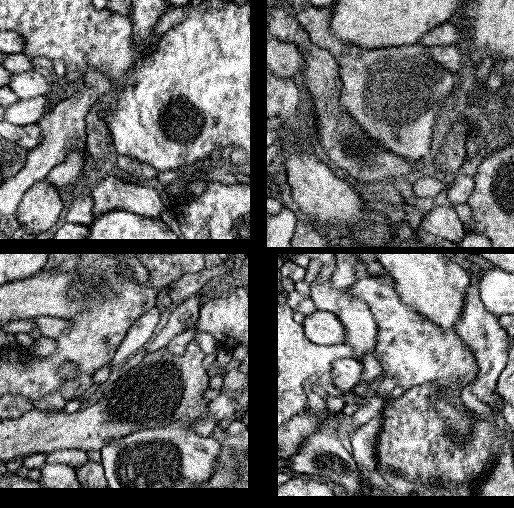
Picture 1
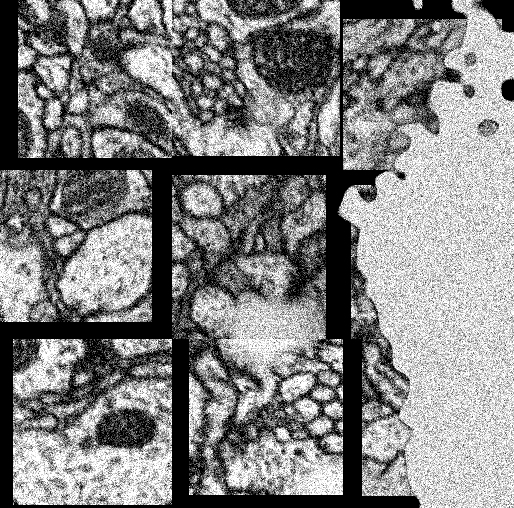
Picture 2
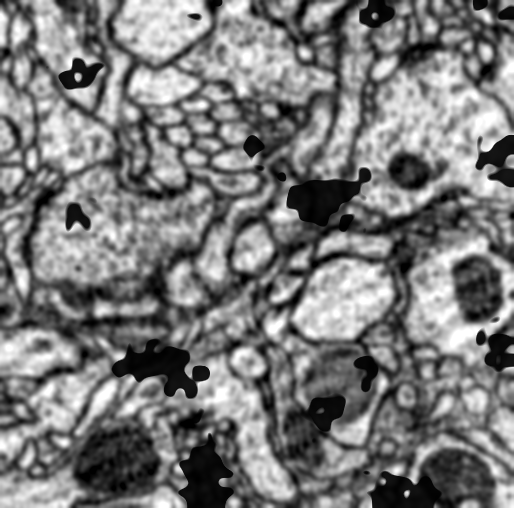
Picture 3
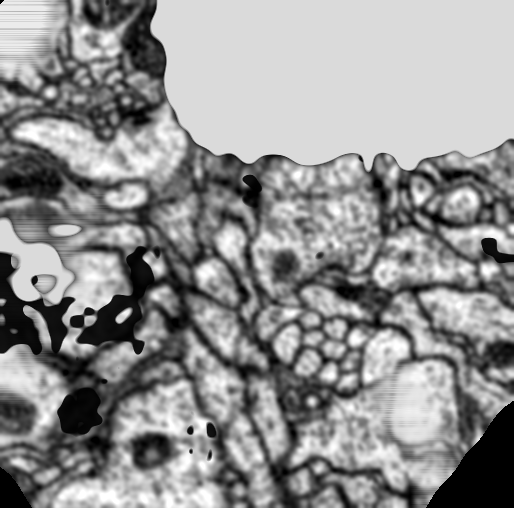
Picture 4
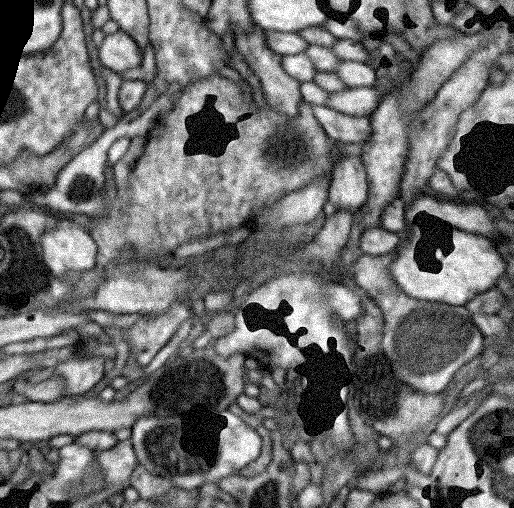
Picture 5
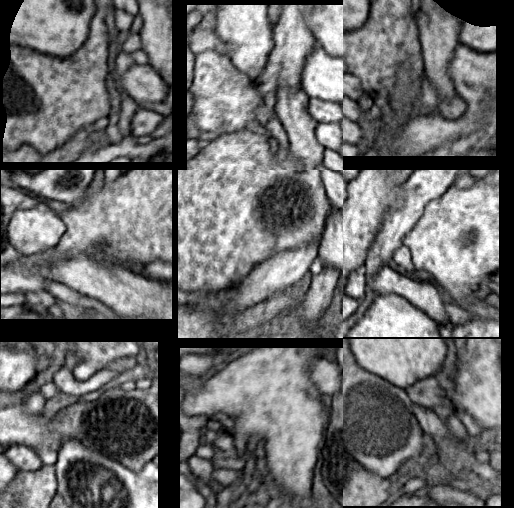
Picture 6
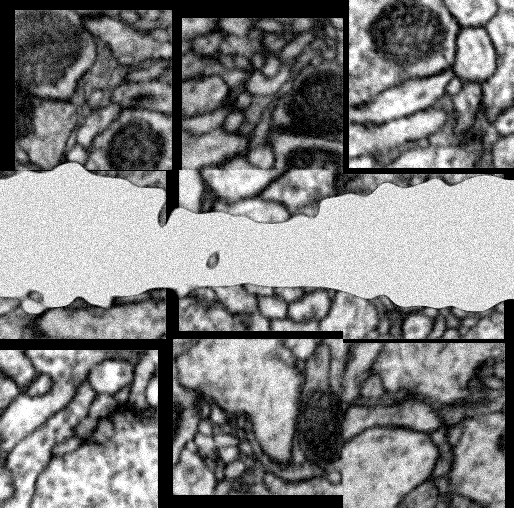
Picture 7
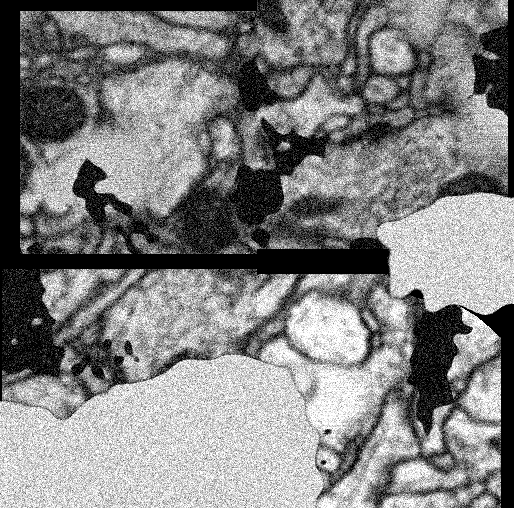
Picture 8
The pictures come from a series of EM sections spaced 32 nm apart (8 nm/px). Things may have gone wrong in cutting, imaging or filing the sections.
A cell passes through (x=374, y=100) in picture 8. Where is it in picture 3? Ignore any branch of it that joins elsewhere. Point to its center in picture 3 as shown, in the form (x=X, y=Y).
(x=11, y=178)

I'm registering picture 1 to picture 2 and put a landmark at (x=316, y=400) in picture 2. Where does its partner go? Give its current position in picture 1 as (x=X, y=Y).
(x=15, y=92)

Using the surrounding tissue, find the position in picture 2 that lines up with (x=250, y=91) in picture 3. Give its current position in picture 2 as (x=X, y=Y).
(x=303, y=451)

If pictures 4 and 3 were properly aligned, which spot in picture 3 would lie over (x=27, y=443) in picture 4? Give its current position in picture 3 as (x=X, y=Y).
(x=489, y=251)

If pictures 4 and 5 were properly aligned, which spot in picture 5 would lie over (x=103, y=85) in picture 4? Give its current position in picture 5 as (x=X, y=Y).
(x=261, y=406)

